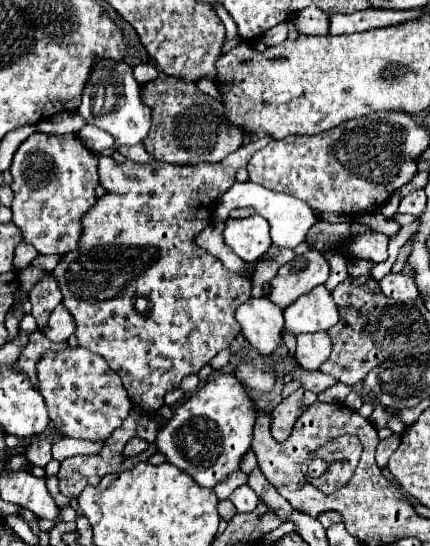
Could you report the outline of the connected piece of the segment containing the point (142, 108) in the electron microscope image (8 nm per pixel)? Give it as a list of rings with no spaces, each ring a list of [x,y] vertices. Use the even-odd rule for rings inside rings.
[[[101,61],[95,65],[93,75],[89,77],[83,99],[79,105],[79,113],[87,123],[97,125],[115,137],[117,145],[137,145],[141,143],[151,127],[151,111],[141,101],[141,87],[133,77],[133,71],[127,63],[111,65],[111,61]],[[103,97],[103,105],[101,105]]]

